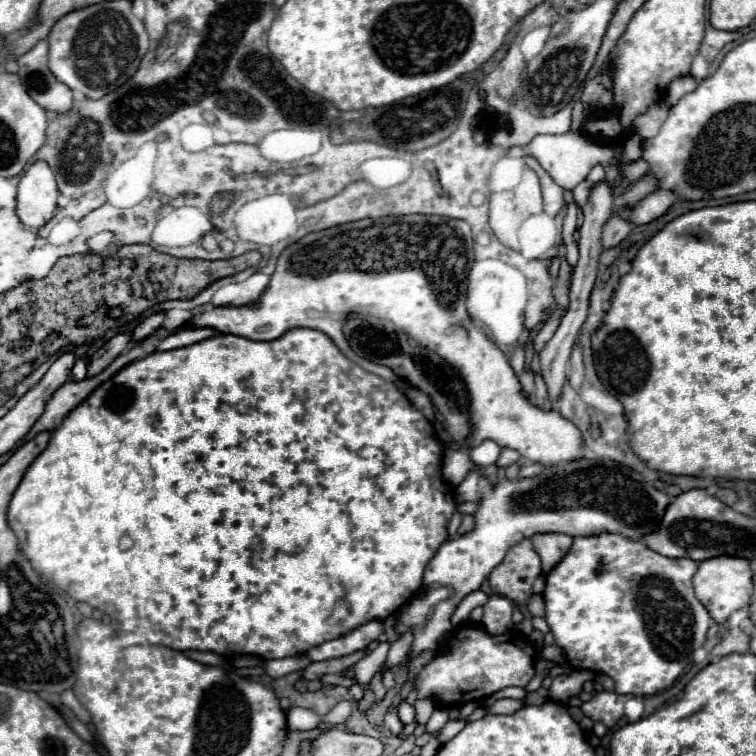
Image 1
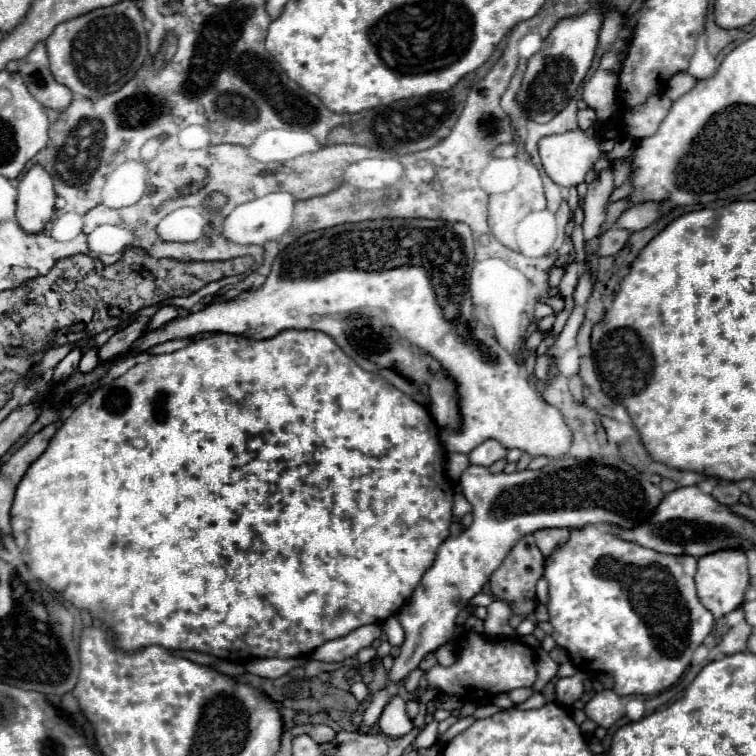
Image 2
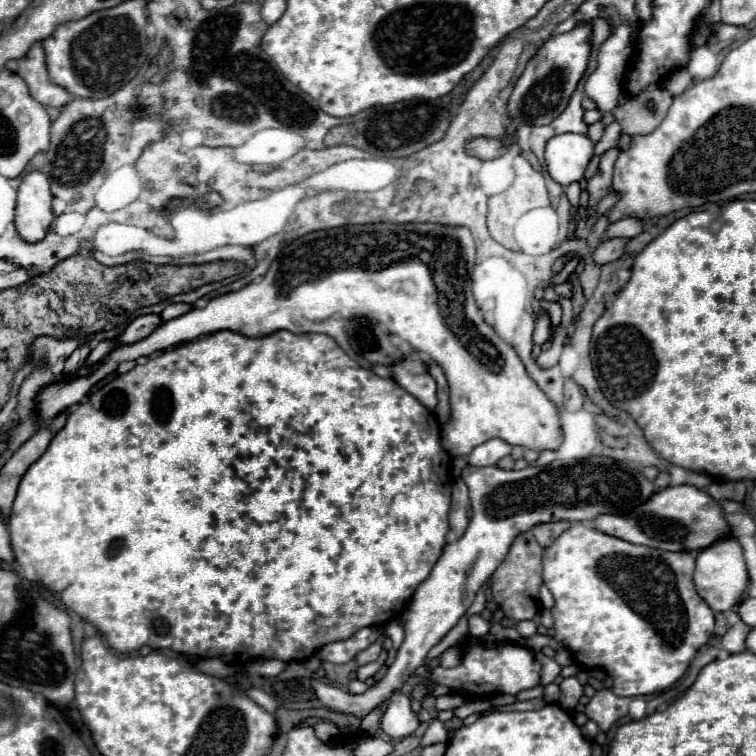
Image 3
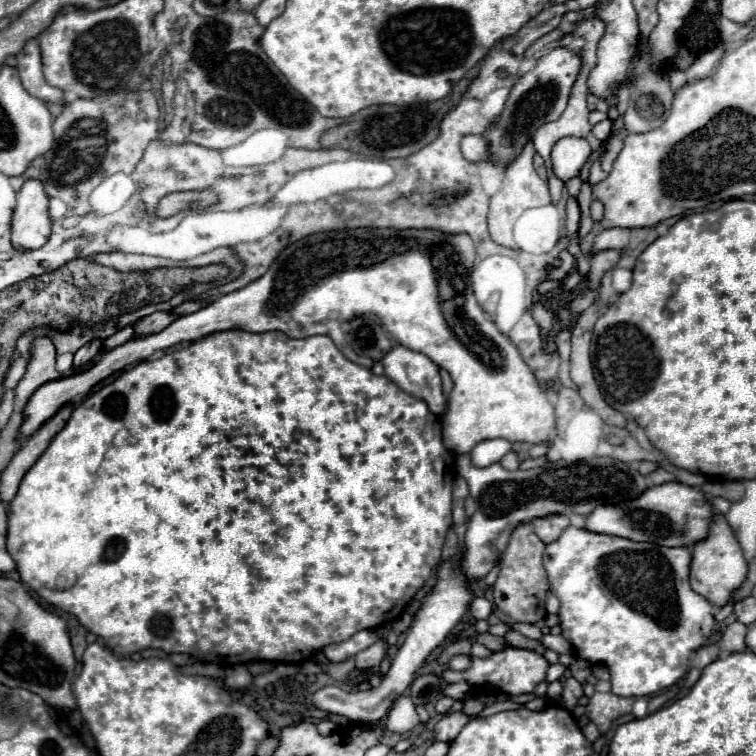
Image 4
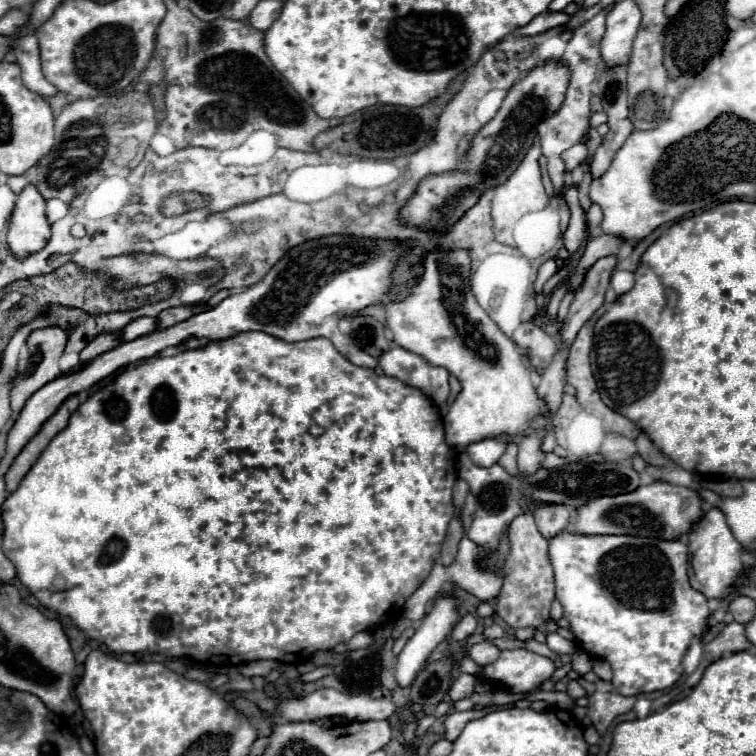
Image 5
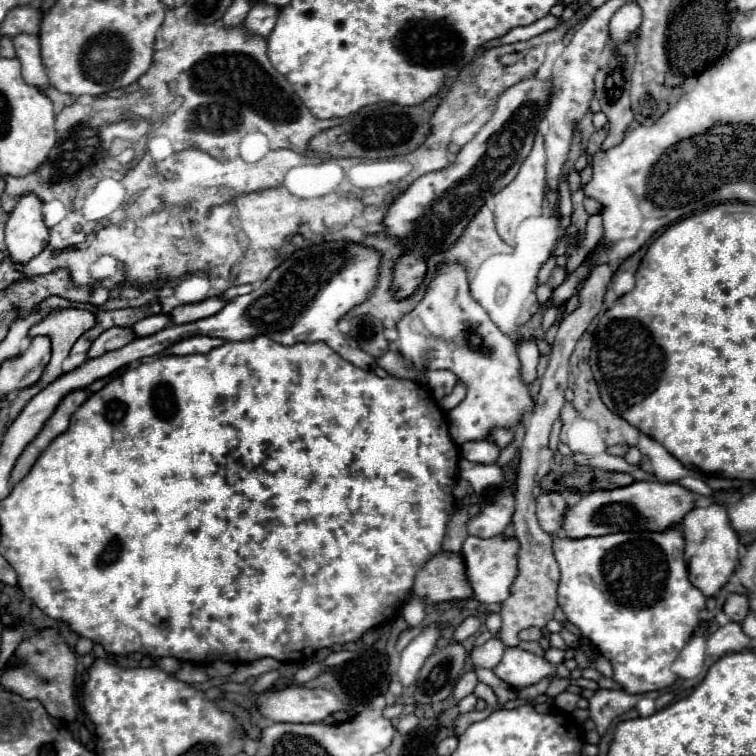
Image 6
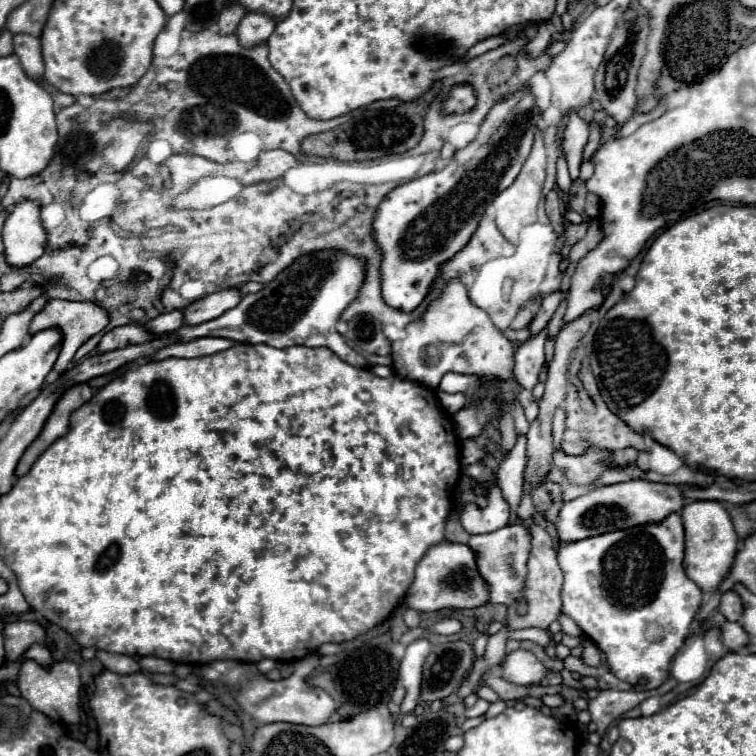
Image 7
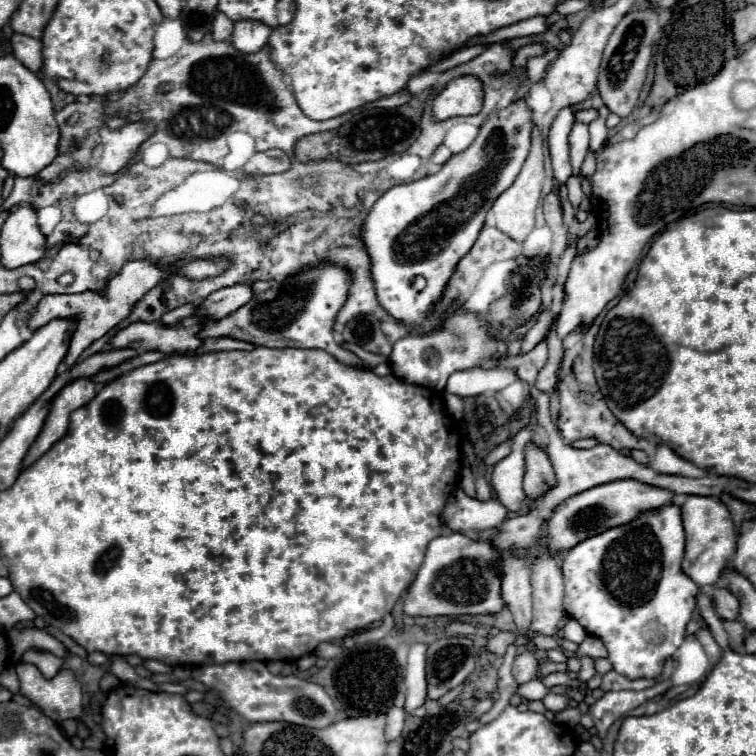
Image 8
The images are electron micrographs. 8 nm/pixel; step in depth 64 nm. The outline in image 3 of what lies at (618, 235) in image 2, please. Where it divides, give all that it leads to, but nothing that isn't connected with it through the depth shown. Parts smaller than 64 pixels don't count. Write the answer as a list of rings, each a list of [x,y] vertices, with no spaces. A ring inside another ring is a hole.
[[[616,238],[616,240],[608,240],[608,242],[602,242],[602,244],[596,248],[594,256],[592,256],[594,264],[604,266],[604,264],[616,262],[616,260],[622,256],[622,252],[624,252],[624,244],[626,244],[626,240],[620,240],[620,238]]]

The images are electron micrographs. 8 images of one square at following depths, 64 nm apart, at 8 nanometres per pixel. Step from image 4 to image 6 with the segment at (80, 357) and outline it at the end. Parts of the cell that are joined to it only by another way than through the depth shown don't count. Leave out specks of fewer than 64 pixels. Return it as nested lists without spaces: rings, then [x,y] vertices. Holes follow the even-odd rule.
[[[110,328],[94,340],[92,348],[88,350],[88,358],[96,358],[110,350],[118,350],[118,348],[130,344],[132,340],[136,340],[136,334],[132,328]]]

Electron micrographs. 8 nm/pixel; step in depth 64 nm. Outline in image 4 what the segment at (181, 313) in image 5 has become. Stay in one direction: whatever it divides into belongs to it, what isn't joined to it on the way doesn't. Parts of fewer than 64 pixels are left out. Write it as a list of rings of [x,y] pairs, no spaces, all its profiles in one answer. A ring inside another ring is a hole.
[[[154,312],[142,320],[138,320],[138,334],[136,336],[146,336],[146,334],[156,334],[156,332],[162,332],[168,324],[172,324],[176,318],[180,318],[178,314],[174,312]]]

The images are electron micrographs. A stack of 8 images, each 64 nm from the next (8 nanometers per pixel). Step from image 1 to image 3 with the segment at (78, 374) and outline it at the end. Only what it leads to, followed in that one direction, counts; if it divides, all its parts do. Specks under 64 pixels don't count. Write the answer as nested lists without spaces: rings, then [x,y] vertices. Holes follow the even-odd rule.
[[[100,340],[100,342],[92,348],[92,352],[90,352],[90,356],[88,356],[88,364],[98,364],[100,360],[104,360],[104,358],[112,352],[114,346],[116,346],[116,340]]]

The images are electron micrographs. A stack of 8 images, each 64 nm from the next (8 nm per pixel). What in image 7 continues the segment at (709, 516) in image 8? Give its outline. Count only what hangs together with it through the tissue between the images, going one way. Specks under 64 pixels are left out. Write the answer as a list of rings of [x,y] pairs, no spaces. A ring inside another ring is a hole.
[[[694,500],[682,508],[682,522],[684,522],[684,532],[686,532],[684,570],[688,578],[700,586],[700,590],[712,590],[726,576],[736,556],[738,536],[734,532],[732,518],[722,502]]]

